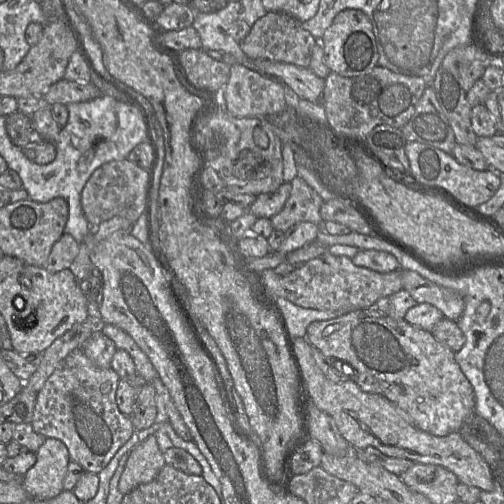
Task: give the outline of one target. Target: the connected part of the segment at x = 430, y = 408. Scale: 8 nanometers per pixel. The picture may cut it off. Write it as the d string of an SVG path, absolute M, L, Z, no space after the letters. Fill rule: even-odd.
M375 308L361 309L347 314L341 315L334 319L312 322L306 332L306 339L323 355L329 358L339 359L346 363L356 371L355 382L365 392L380 394L394 403L409 418L409 420L420 430L435 436L446 436L453 432L458 432L465 420L475 413L475 394L472 385L462 372L460 366L456 362L453 352L449 347L439 342L430 331L415 327L404 319L395 320L384 314L380 314Z

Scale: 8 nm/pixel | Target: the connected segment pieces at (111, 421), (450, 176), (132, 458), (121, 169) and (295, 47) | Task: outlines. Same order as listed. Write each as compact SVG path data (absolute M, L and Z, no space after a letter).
M82 349L74 350L55 369L38 393L31 422L33 430L45 438L60 440L67 447L72 462L79 464L85 472L98 475L135 431L132 419L121 413L116 404L119 380L120 376L111 367L100 368L87 358Z
M406 141L405 153L409 160L410 173L421 184L443 190L461 202L474 207L487 202L500 186L499 173L492 169L475 170L459 163L452 154L430 145Z
M150 435L130 450L130 455L118 483L125 495L139 485L151 482L166 465L155 435Z
M125 159L105 163L94 171L82 194L81 206L91 228L115 216L126 218L133 224L145 212L148 171Z
M268 12L256 21L247 37L240 42L240 46L250 60L266 59L308 68L316 42L294 17L283 12Z

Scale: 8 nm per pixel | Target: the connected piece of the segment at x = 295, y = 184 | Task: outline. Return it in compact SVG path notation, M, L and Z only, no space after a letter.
M296 176L291 182L292 190L283 209L271 217L274 229L286 232L300 222L323 224L320 209L323 198L304 179Z

